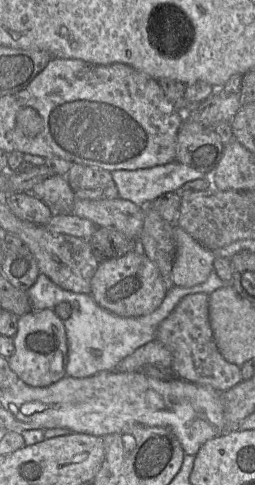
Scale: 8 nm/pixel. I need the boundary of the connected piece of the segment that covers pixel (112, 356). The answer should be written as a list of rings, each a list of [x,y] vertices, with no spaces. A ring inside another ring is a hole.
[[[211,271],[209,278],[202,284],[184,288],[172,286],[161,306],[152,313],[140,317],[121,317],[99,306],[93,297],[77,301],[65,301],[72,307],[71,316],[64,321],[68,341],[68,361],[66,376],[85,378],[95,374],[116,370],[119,364],[141,346],[156,340],[160,324],[174,311],[187,296],[204,293],[210,295],[226,286],[219,276]]]

